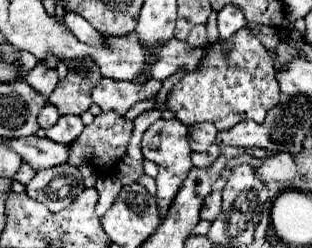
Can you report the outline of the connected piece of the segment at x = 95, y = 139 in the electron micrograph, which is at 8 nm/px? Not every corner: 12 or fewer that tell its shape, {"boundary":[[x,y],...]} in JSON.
{"boundary":[[103,111],[69,145],[69,163],[111,171],[133,121]]}

